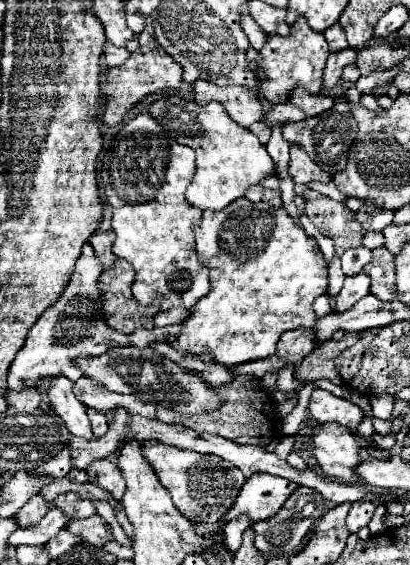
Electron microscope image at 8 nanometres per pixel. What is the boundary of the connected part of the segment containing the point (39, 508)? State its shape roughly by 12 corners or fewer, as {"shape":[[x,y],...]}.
{"shape":[[39,495],[31,497],[17,513],[21,528],[31,527],[47,513]]}

